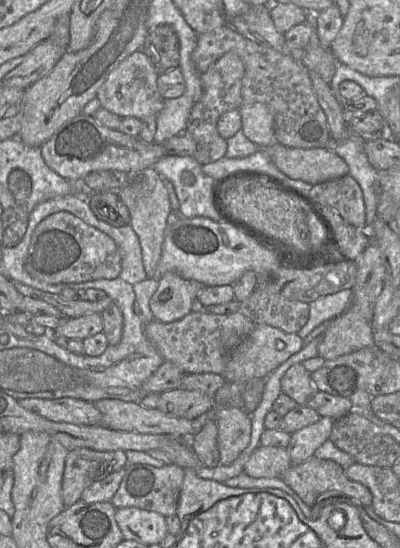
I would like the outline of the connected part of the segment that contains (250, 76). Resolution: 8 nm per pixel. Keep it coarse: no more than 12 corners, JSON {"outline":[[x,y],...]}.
{"outline":[[230,25],[198,34],[199,75],[242,60],[243,103],[265,104],[277,142],[330,149],[308,69]]}

